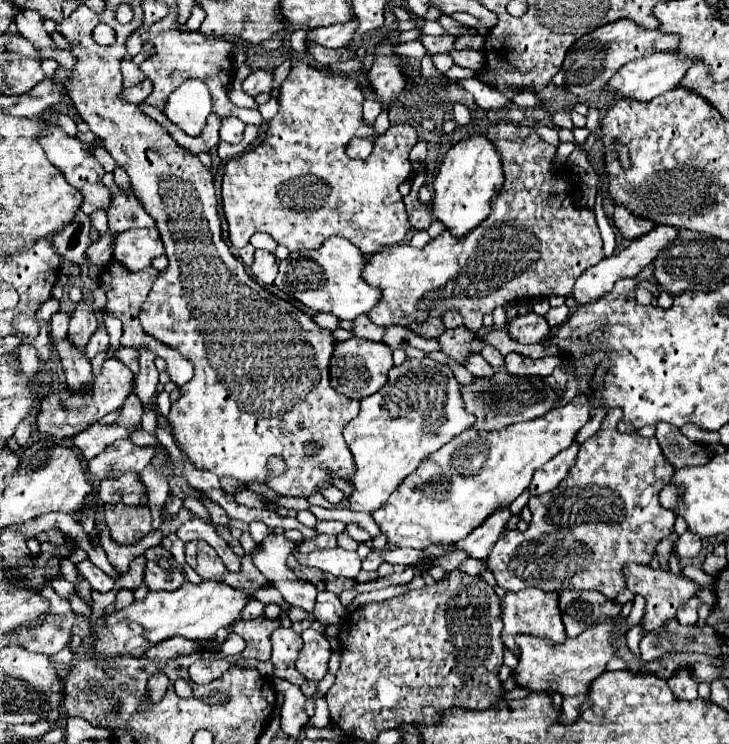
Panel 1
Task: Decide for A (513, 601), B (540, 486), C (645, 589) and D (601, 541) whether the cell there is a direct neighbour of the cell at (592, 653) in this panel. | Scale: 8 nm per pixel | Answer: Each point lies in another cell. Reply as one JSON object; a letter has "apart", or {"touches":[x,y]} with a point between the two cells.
{"A":{"touches":[536,636]},"B":"apart","C":"apart","D":"apart"}

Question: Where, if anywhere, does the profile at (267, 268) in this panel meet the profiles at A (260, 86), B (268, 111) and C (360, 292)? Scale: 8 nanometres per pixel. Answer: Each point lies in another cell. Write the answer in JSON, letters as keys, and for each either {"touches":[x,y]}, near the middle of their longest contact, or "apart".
{"A":"apart","B":"apart","C":{"touches":[277,271]}}

